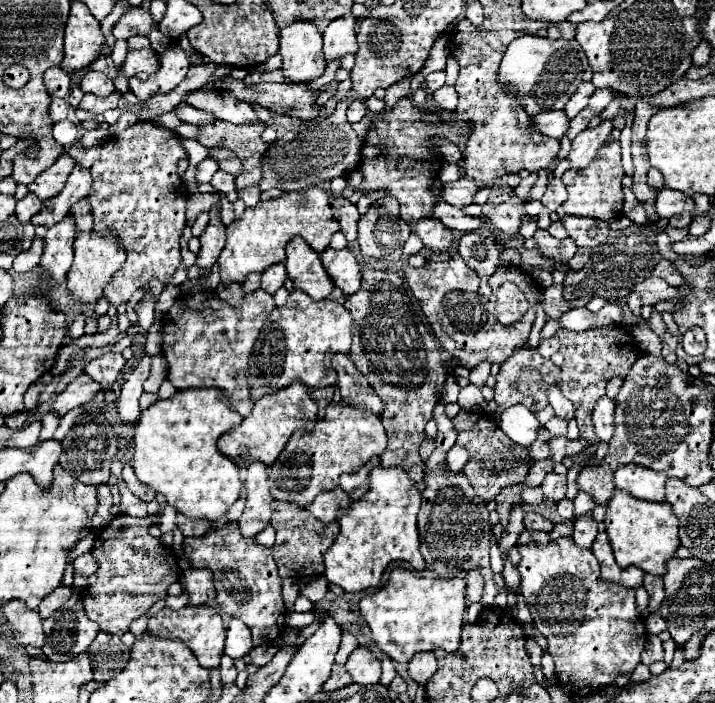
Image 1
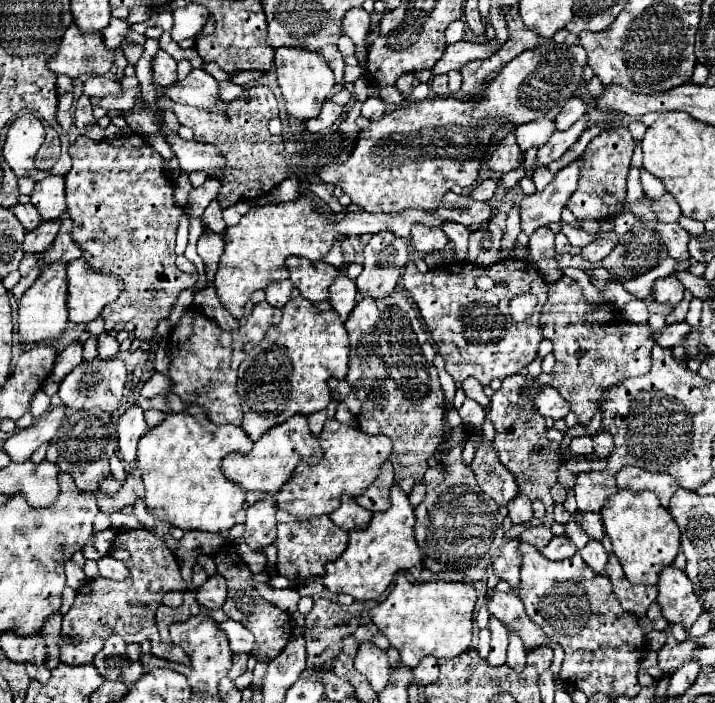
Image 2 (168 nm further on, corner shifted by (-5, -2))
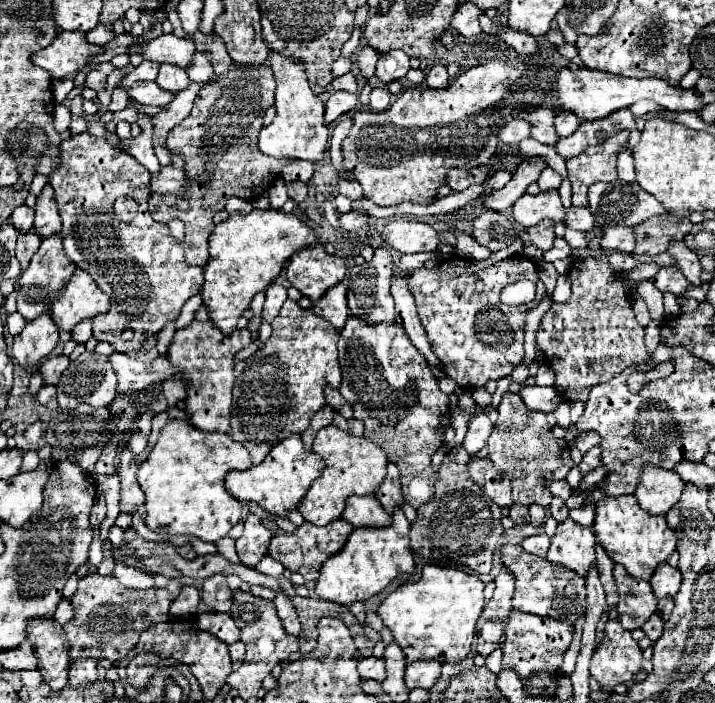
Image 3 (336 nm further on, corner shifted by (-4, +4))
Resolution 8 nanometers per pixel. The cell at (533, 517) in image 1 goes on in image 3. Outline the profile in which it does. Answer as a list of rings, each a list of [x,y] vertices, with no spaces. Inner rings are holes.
[[[534,535],[534,537],[526,537],[522,541],[522,547],[532,553],[532,555],[538,555],[538,557],[546,557],[548,553],[548,547],[550,547],[550,539],[546,535]]]

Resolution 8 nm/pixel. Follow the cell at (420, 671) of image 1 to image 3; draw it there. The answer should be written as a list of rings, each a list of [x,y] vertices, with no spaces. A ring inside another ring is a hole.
[[[416,661],[406,667],[406,685],[414,687],[434,687],[440,679],[440,663],[438,661]]]

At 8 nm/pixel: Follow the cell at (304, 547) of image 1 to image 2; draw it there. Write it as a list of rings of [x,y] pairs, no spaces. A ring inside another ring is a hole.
[[[277,511],[277,573],[285,575],[291,581],[303,581],[309,577],[323,577],[325,563],[335,561],[347,547],[345,531],[337,527],[327,515],[301,519]]]

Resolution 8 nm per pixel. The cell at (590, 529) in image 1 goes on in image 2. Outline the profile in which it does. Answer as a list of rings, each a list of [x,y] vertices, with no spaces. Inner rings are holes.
[[[589,539],[589,543],[587,543],[579,553],[581,553],[583,561],[585,561],[589,567],[593,567],[593,571],[603,573],[605,563],[607,563],[607,553],[605,553],[601,541],[597,541],[597,539]]]

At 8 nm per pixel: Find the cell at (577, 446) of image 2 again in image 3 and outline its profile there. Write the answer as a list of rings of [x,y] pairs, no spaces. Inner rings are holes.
[[[588,431],[588,433],[578,433],[576,437],[576,449],[580,453],[586,453],[588,449],[600,445],[600,435],[596,435],[594,431]]]

